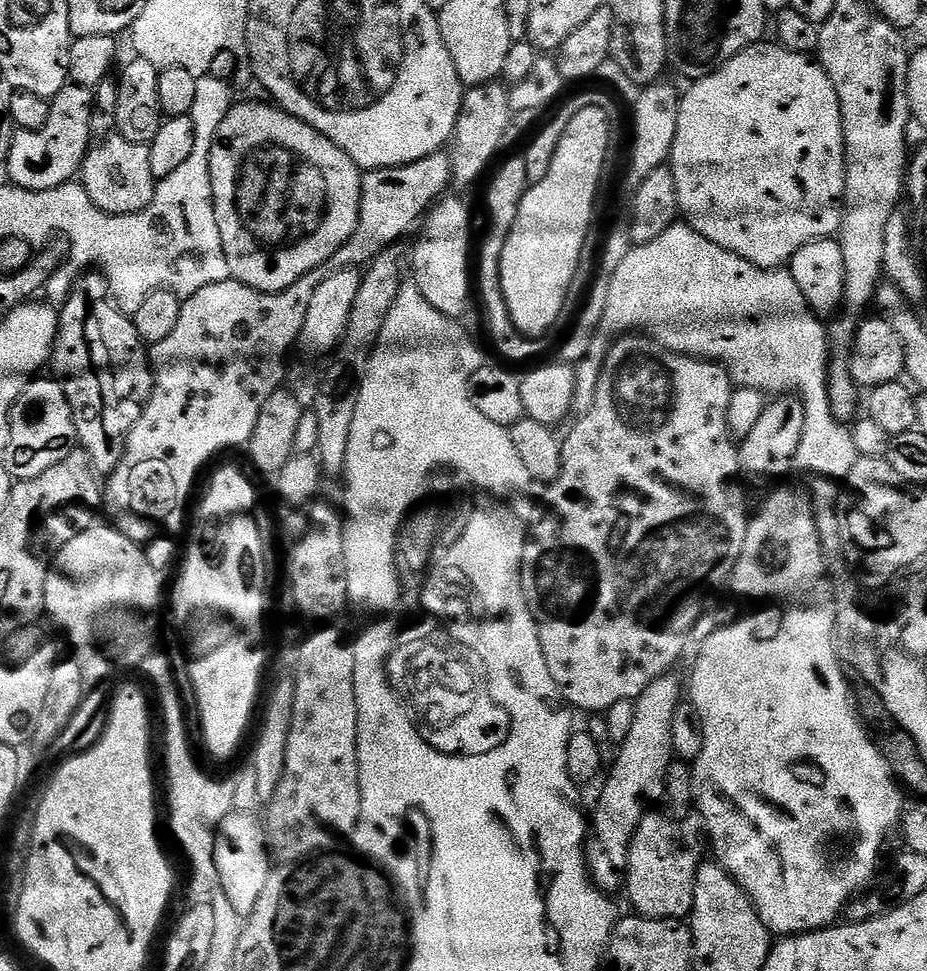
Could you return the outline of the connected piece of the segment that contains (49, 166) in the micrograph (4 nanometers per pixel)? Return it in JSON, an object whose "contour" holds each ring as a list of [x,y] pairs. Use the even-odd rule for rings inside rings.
{"contour":[[[66,86],[57,96],[53,96],[48,106],[48,117],[42,130],[33,132],[17,131],[12,139],[10,154],[6,161],[8,167],[7,179],[17,188],[25,188],[31,192],[41,192],[57,188],[69,183],[79,173],[84,156],[89,150],[90,141],[93,139],[90,130],[90,114],[92,113],[92,92],[79,86]]]}

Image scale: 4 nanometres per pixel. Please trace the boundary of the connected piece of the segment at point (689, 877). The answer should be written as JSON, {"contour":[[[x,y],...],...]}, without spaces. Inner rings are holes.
{"contour":[[[649,811],[648,815],[642,818],[632,839],[632,845],[628,851],[626,893],[628,892],[629,902],[636,907],[633,908],[635,915],[643,916],[645,920],[684,920],[692,915],[698,860],[692,857],[691,850],[684,845],[684,840],[676,829],[677,821],[663,811],[662,813],[656,811]]]}

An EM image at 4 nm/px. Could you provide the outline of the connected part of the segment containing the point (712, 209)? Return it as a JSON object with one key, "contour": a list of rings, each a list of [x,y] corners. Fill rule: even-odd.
{"contour":[[[764,42],[759,46],[745,48],[715,72],[695,81],[691,87],[692,89],[688,93],[685,91],[680,98],[678,130],[674,134],[670,167],[674,174],[679,215],[688,219],[689,226],[700,235],[697,237],[709,244],[722,246],[722,250],[730,250],[759,268],[779,269],[783,269],[792,256],[802,250],[802,246],[815,240],[835,237],[840,231],[840,214],[844,199],[844,123],[838,94],[819,63],[802,54],[794,54],[775,43]]]}

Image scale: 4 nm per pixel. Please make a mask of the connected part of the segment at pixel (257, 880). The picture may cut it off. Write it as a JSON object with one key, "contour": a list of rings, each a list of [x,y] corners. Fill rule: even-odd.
{"contour":[[[229,812],[228,817],[220,823],[214,850],[214,862],[218,866],[220,879],[219,891],[224,892],[226,898],[230,898],[230,906],[234,906],[234,910],[245,918],[254,910],[258,894],[262,894],[262,886],[266,886],[270,871],[266,828],[261,817],[259,820],[257,816],[251,812]]]}

